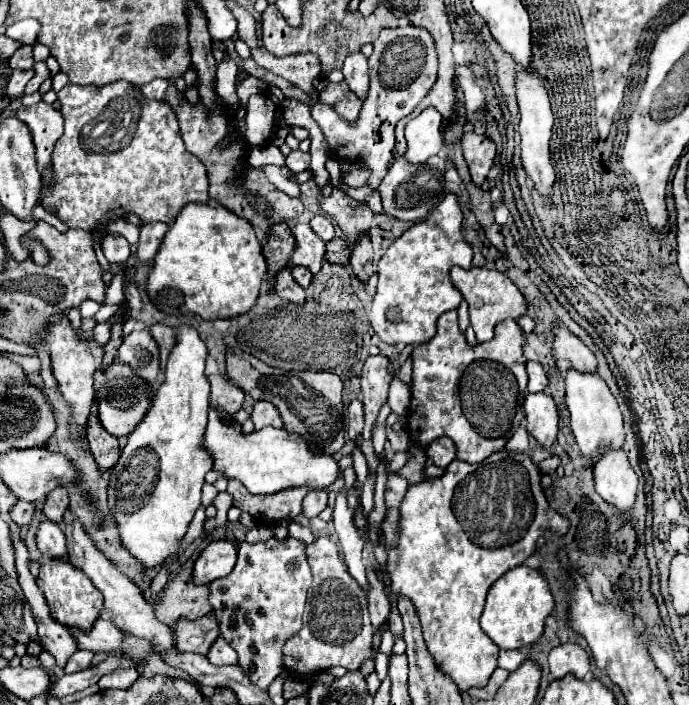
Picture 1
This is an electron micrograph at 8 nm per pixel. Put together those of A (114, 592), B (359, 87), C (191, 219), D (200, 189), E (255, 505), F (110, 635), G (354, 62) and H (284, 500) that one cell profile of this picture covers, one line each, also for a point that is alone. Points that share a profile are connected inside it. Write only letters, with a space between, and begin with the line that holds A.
A
B G
C
D
E H
F

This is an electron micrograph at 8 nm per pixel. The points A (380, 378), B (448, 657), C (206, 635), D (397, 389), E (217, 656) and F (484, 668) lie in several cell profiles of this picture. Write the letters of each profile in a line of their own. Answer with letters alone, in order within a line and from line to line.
A
B F
C
D
E

